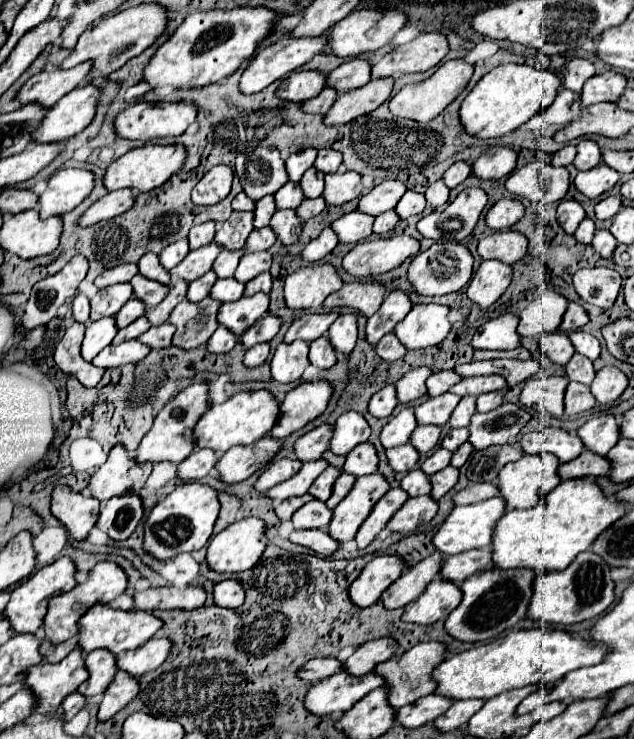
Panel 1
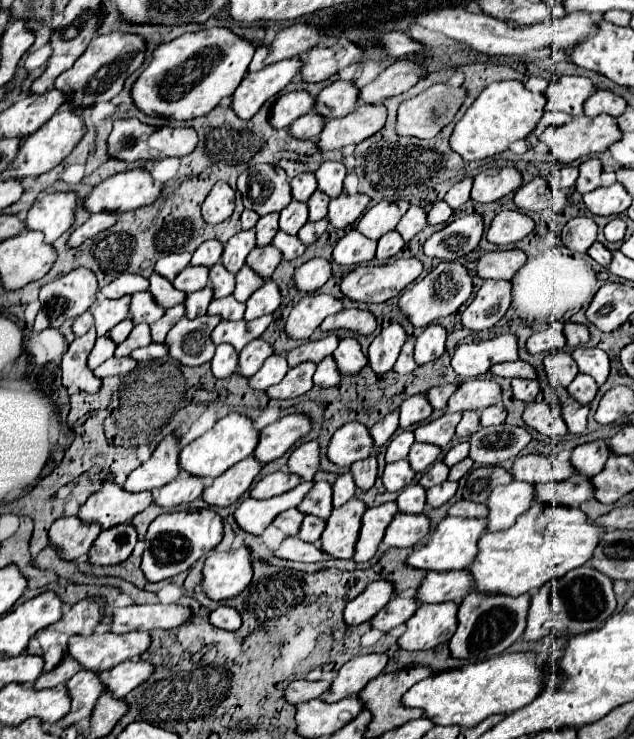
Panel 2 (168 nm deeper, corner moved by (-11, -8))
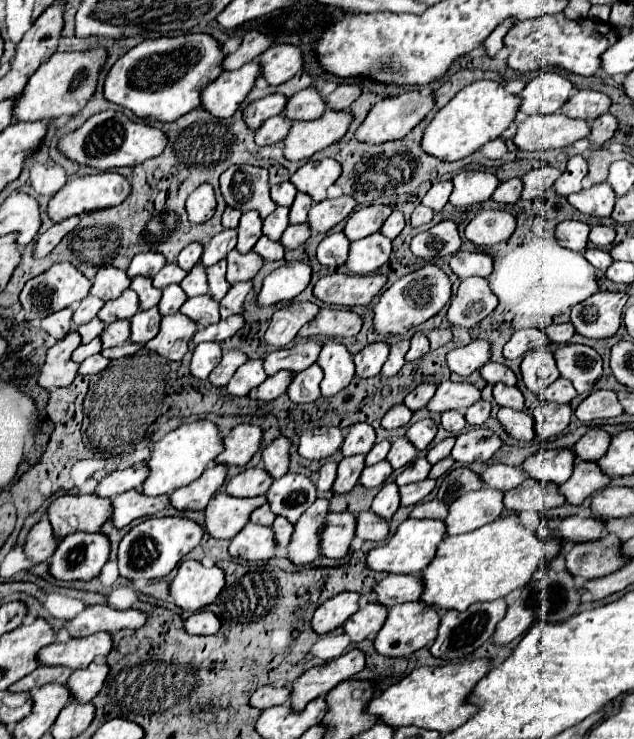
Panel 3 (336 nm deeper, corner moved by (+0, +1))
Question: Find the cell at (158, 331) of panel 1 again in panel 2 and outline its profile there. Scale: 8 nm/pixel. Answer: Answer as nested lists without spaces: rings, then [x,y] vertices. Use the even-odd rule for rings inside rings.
[[[151,342],[149,346],[143,346],[143,348],[139,348],[139,350],[133,350],[131,352],[131,356],[135,358],[135,360],[155,360],[155,358],[163,358],[163,356],[167,356],[167,344],[165,342],[161,342],[161,344],[157,344],[157,342]]]

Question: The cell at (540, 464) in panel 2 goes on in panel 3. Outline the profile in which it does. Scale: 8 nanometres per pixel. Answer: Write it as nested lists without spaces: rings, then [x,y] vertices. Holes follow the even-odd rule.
[[[490,465],[482,475],[480,475],[482,483],[488,489],[498,489],[502,493],[514,489],[516,485],[520,485],[526,477],[520,473],[520,467],[510,467],[510,465]]]

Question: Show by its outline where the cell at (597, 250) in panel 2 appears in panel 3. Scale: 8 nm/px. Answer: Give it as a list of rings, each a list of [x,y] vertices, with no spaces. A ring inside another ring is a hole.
[[[588,249],[588,251],[584,253],[584,257],[586,257],[596,269],[600,269],[602,273],[612,265],[610,253],[608,253],[608,251],[602,251],[602,249]]]

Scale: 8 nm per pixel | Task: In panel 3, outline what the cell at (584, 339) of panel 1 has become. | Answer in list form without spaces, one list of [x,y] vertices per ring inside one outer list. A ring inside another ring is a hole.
[[[562,345],[554,351],[560,377],[568,379],[578,395],[586,395],[594,389],[594,383],[602,377],[600,355],[586,345]]]

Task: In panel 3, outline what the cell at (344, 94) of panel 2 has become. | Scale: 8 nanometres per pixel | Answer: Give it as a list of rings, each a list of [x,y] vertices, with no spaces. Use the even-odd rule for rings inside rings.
[[[308,87],[288,99],[282,115],[290,121],[312,121],[318,119],[324,111],[326,111],[324,99],[318,95],[314,87]]]

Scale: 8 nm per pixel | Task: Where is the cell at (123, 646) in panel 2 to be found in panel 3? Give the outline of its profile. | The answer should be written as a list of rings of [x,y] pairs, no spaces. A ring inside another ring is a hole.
[[[94,633],[82,639],[70,639],[68,643],[52,643],[44,647],[36,659],[40,665],[48,667],[68,667],[68,669],[84,669],[98,657],[106,657],[112,649],[110,633]]]

